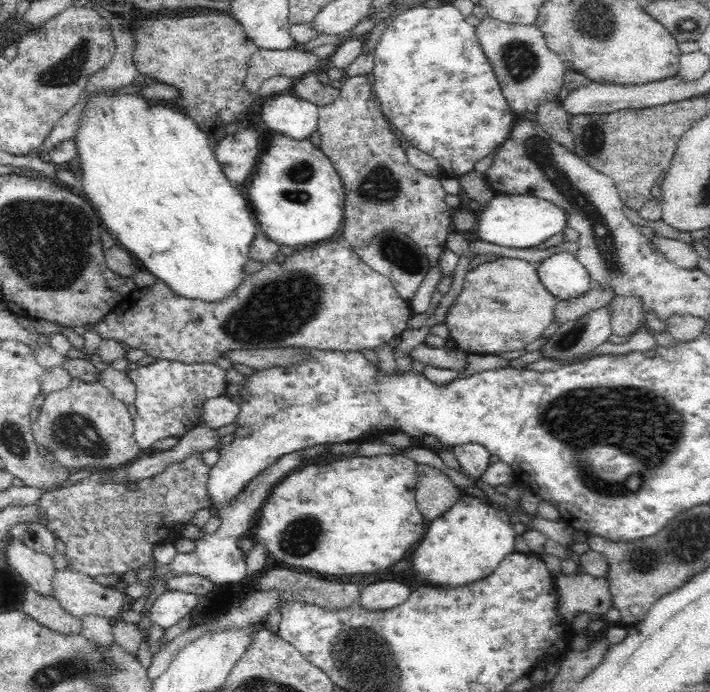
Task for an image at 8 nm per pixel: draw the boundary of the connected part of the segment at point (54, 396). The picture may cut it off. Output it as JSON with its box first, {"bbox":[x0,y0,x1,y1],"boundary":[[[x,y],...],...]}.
{"bbox":[31,377,142,472],"boundary":[[[75,377],[70,386],[45,393],[45,398],[37,418],[31,422],[32,432],[37,444],[42,444],[48,453],[56,457],[56,462],[70,472],[79,470],[96,471],[126,465],[140,458],[142,450],[135,437],[135,424],[128,405],[116,398],[98,381],[84,382]]]}

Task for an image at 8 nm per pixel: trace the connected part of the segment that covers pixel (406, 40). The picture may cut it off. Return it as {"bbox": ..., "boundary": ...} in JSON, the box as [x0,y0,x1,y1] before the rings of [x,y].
{"bbox":[371,3,518,179],"boundary":[[[426,3],[414,4],[392,17],[371,55],[374,88],[382,113],[402,132],[410,146],[427,152],[438,161],[442,175],[454,179],[475,171],[478,160],[492,154],[508,140],[518,117],[508,104],[475,32],[476,27],[452,3],[435,7],[428,7]]]}

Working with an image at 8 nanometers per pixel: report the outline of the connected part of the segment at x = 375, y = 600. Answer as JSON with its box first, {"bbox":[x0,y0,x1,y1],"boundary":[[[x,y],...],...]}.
{"bbox":[359,578,412,606],"boundary":[[[388,578],[388,580],[376,580],[363,587],[359,600],[363,606],[396,606],[404,602],[410,596],[412,586],[408,582]]]}

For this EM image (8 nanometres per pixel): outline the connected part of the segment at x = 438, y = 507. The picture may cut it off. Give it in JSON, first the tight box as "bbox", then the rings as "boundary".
{"bbox":[416,464,462,521],"boundary":[[[419,464],[416,469],[416,500],[426,521],[436,518],[442,511],[448,510],[462,493],[454,482],[442,470]]]}

